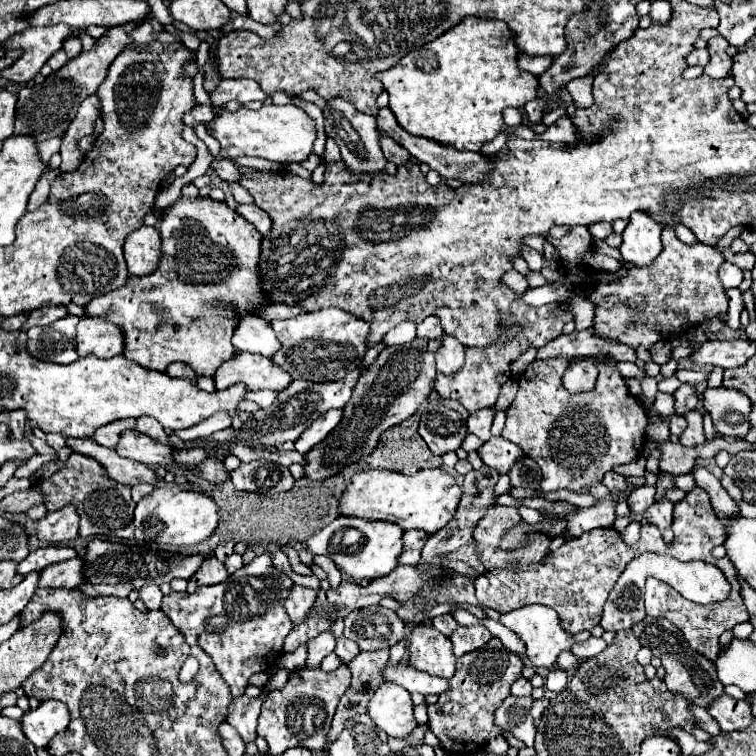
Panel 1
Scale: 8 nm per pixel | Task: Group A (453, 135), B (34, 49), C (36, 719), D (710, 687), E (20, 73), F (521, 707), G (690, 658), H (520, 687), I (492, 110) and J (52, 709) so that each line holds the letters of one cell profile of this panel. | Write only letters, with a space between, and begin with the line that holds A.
A I
B E
C J
D G
F
H

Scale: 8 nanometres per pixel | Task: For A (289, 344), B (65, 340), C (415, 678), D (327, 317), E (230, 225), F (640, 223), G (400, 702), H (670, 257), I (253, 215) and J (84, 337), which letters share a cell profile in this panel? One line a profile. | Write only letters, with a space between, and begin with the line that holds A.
A D
B
C
E
F
G
H
I
J

